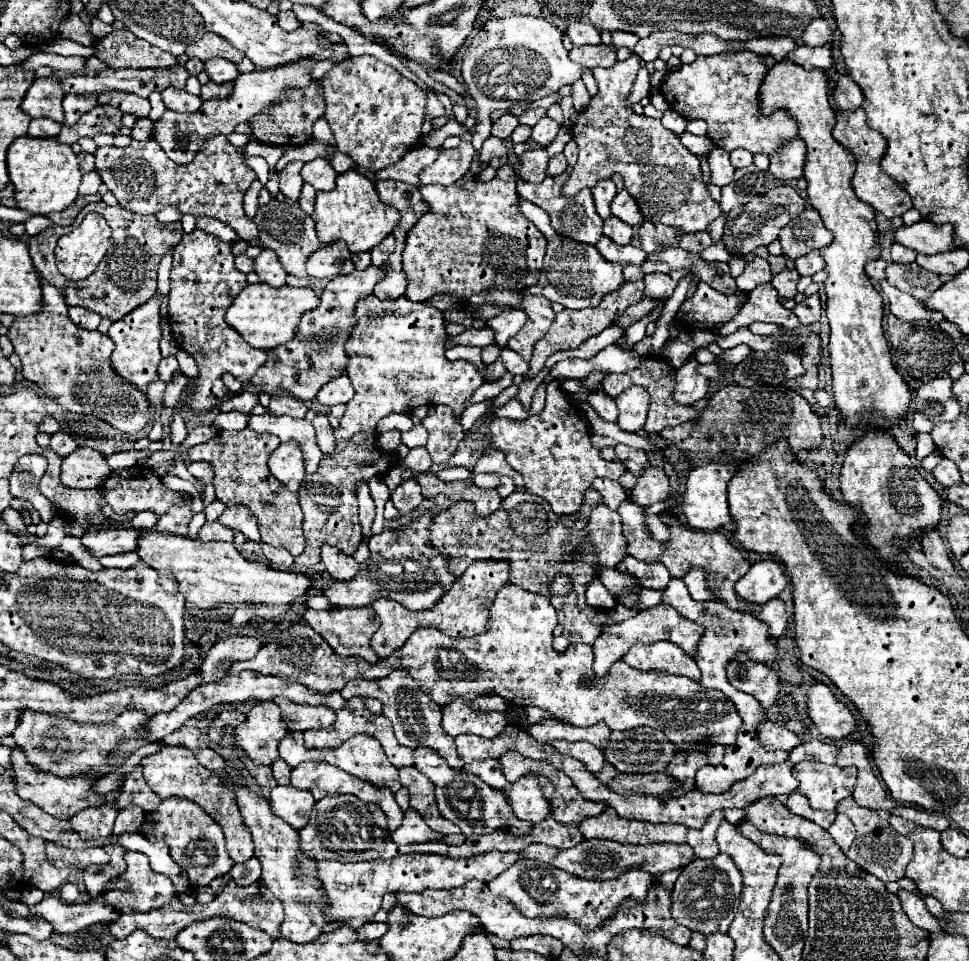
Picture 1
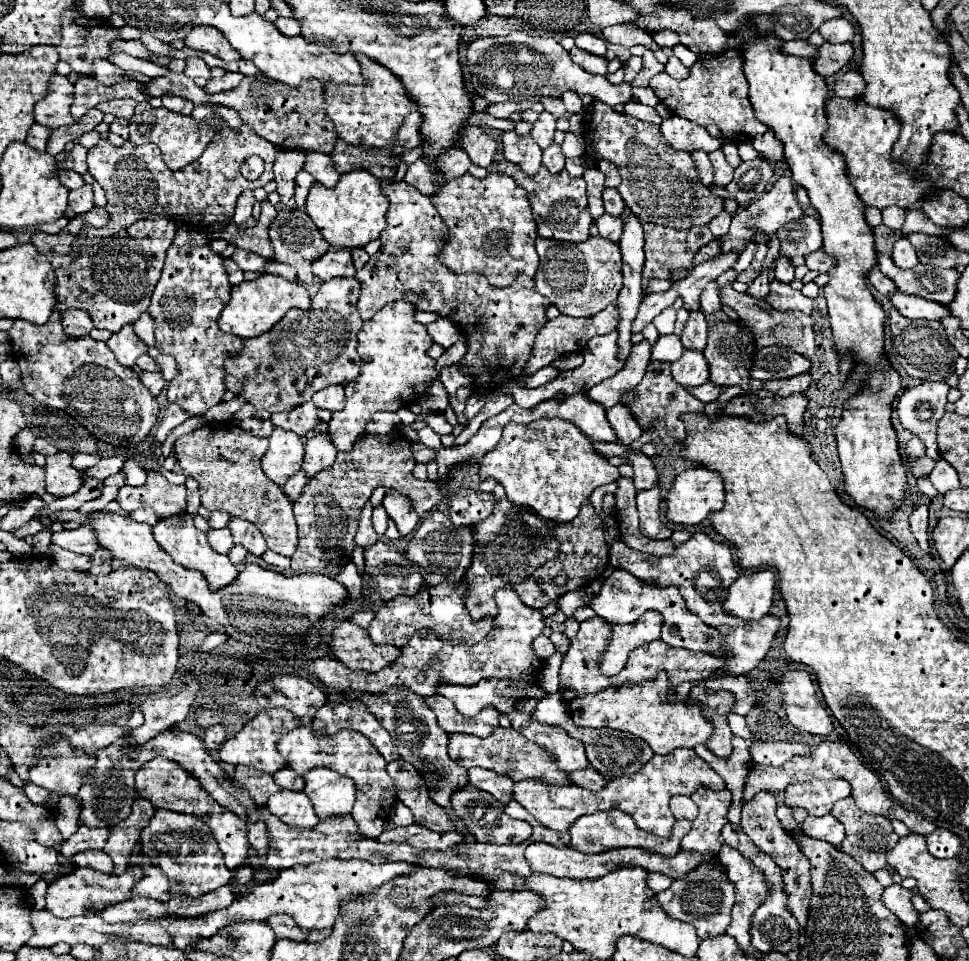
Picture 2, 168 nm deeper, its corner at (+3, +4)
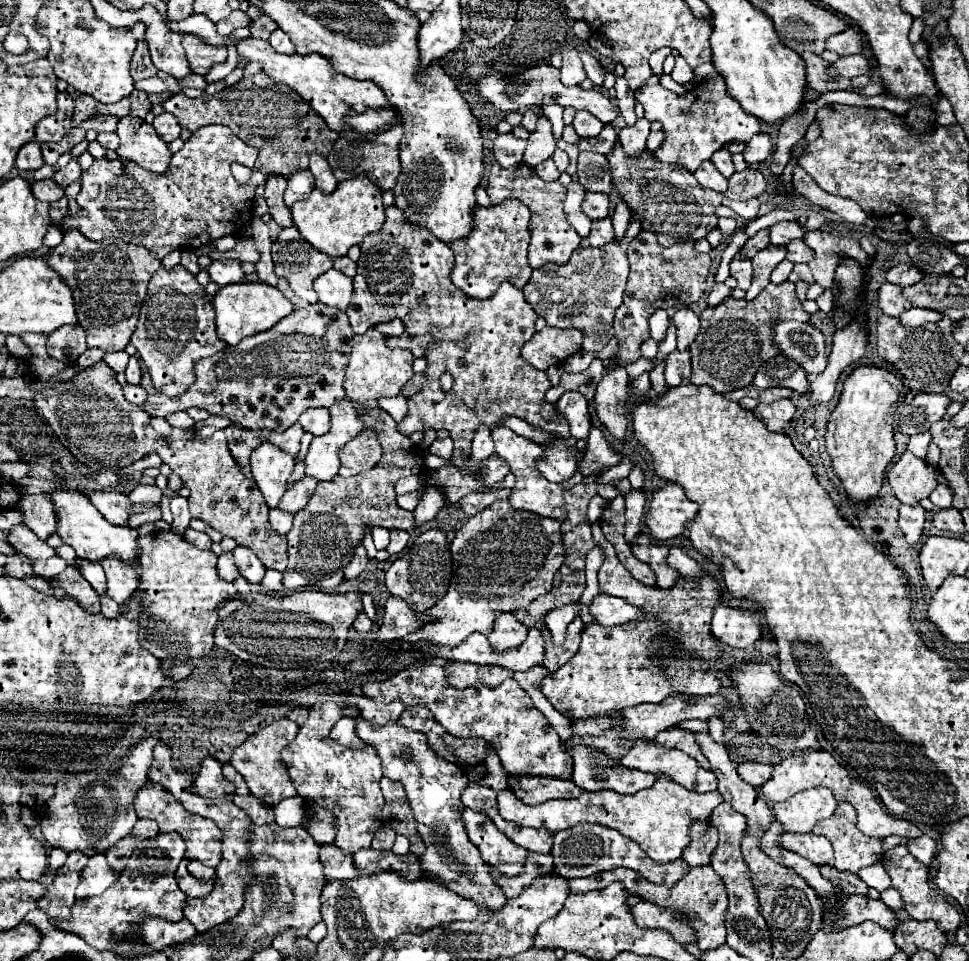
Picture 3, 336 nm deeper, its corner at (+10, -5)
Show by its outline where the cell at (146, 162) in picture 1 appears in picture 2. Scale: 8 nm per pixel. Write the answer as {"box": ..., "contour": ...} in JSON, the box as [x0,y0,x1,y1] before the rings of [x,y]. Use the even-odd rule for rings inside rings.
{"box":[74,124,278,254],"contour":[[[240,124],[236,132],[228,126],[220,126],[220,130],[216,130],[216,138],[212,138],[204,154],[196,162],[176,172],[164,166],[162,154],[156,144],[136,146],[126,140],[124,146],[116,148],[108,140],[100,140],[94,148],[88,150],[88,172],[104,188],[104,194],[108,200],[104,210],[108,212],[110,220],[101,229],[92,228],[92,226],[84,228],[76,240],[74,250],[78,254],[78,248],[84,242],[102,242],[105,237],[112,237],[118,233],[118,230],[138,222],[140,218],[148,218],[152,214],[166,216],[166,218],[182,216],[180,218],[182,222],[199,227],[201,220],[205,227],[216,222],[232,222],[238,196],[244,190],[256,190],[264,186],[266,182],[274,180],[272,164],[276,154],[278,154],[278,148],[272,146],[268,140],[256,136],[254,130],[246,124]],[[252,154],[260,156],[266,162],[266,170],[262,178],[258,178],[256,182],[250,182],[240,174],[240,164],[244,162],[246,156],[252,156]]]}

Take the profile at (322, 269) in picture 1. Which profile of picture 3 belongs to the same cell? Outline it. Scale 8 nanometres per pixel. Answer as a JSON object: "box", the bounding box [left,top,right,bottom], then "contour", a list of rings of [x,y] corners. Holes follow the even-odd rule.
{"box":[313,269,353,309],"contour":[[[329,269],[313,281],[313,287],[315,287],[321,303],[339,307],[339,309],[347,309],[347,305],[351,301],[353,283],[351,283],[351,277],[347,277],[345,273],[337,271],[337,269]]]}

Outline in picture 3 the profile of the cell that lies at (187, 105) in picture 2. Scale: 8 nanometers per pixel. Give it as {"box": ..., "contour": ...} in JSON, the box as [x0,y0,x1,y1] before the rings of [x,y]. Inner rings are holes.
{"box":[153,113,181,143],"contour":[[[161,113],[161,115],[157,115],[155,121],[153,121],[153,127],[155,127],[155,131],[161,135],[161,139],[165,139],[167,143],[171,143],[173,139],[177,139],[179,133],[181,133],[181,127],[179,127],[177,119],[175,119],[171,113]]]}

